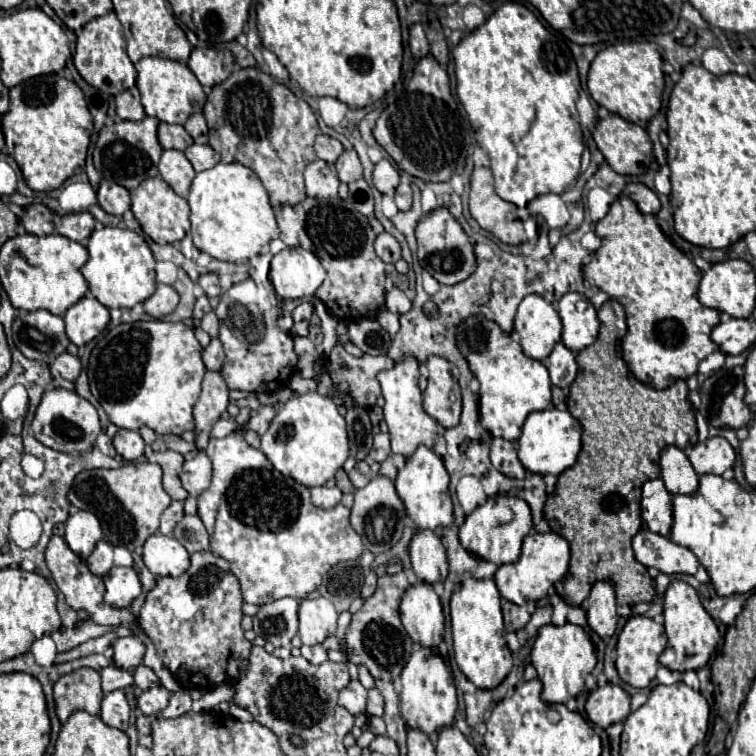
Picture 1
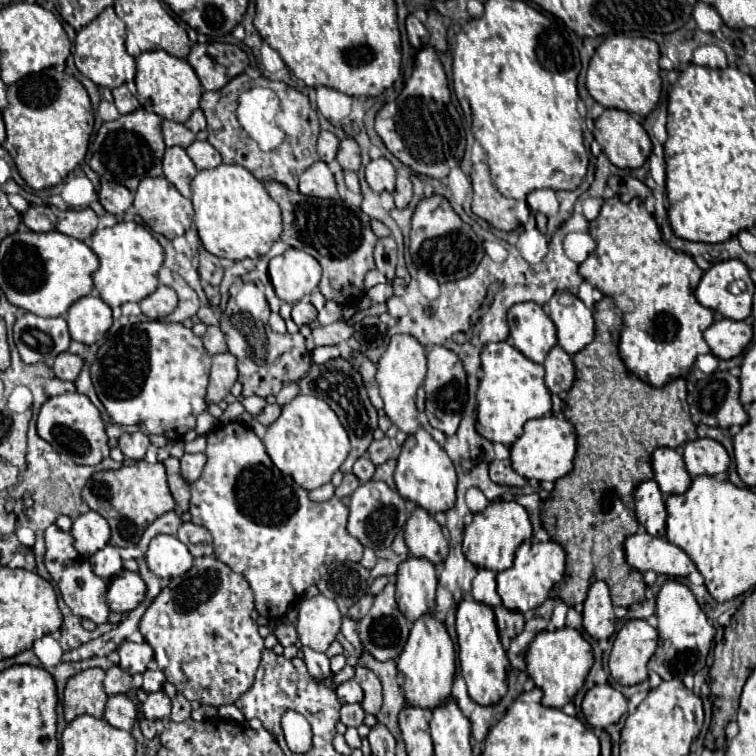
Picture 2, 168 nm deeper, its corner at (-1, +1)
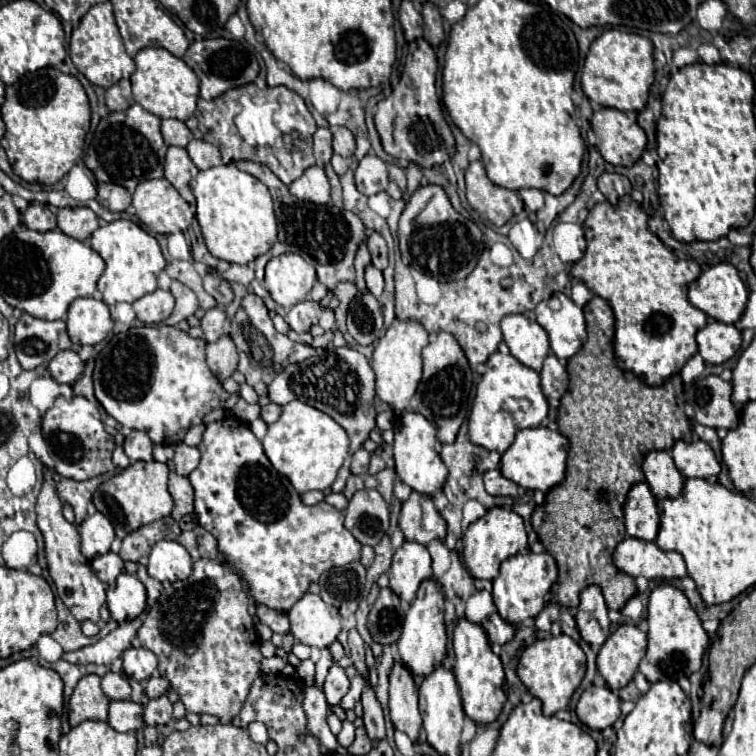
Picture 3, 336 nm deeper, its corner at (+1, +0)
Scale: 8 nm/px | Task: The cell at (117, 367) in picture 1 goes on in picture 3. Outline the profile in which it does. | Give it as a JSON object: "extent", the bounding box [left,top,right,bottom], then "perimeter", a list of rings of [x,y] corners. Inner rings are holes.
{"extent":[94,325,222,443],"perimeter":[[[152,325],[128,329],[126,333],[114,335],[112,341],[108,341],[108,345],[96,357],[94,395],[100,405],[120,425],[148,433],[154,443],[180,443],[192,425],[200,425],[204,421],[204,415],[220,405],[220,393],[222,385],[206,365],[206,341],[194,339],[178,327]]]}

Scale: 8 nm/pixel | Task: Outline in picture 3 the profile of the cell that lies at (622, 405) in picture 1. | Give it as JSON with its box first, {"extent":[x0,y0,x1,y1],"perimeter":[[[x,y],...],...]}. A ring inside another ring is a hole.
{"extent":[532,297,692,609],"perimeter":[[[594,297],[590,303],[586,303],[584,307],[584,315],[586,315],[586,325],[588,325],[588,341],[582,345],[582,349],[572,357],[568,359],[568,373],[570,373],[570,385],[568,385],[568,391],[566,395],[560,399],[560,407],[558,407],[557,424],[558,429],[562,435],[568,437],[570,441],[570,449],[568,449],[568,465],[566,465],[566,479],[558,485],[558,487],[552,487],[548,493],[546,493],[545,502],[535,507],[532,513],[532,523],[542,523],[539,527],[536,526],[537,535],[542,545],[546,547],[546,551],[556,559],[558,567],[558,578],[556,583],[558,584],[558,592],[556,595],[557,603],[564,608],[575,608],[580,603],[580,593],[582,589],[586,589],[588,585],[600,585],[602,587],[602,593],[604,593],[604,599],[606,599],[606,605],[608,609],[622,609],[624,603],[634,597],[638,593],[638,587],[634,583],[634,577],[622,573],[620,569],[616,569],[614,565],[614,549],[618,545],[618,537],[620,541],[626,537],[626,525],[624,525],[624,501],[626,501],[626,495],[632,487],[632,483],[642,483],[644,481],[644,473],[642,473],[642,459],[648,451],[654,451],[654,449],[670,449],[674,443],[678,440],[683,440],[686,443],[692,442],[692,428],[691,423],[683,406],[678,406],[677,397],[683,392],[683,381],[679,374],[673,375],[666,380],[666,383],[658,385],[658,387],[650,387],[646,383],[642,383],[636,375],[628,375],[624,373],[622,369],[616,367],[616,361],[614,361],[614,313],[608,305],[606,299],[602,297]]]}

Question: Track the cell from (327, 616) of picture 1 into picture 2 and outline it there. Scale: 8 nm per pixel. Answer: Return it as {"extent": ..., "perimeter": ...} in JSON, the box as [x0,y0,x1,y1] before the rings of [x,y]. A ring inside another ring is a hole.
{"extent":[296,594,342,652],"perimeter":[[[322,594],[314,598],[304,598],[298,604],[296,632],[298,640],[318,652],[326,652],[328,646],[336,640],[342,626],[342,614],[330,598]]]}

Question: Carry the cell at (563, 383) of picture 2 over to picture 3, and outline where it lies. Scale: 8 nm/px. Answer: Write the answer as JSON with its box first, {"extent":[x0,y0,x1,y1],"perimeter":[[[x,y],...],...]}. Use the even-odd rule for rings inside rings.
{"extent":[540,353,568,399],"perimeter":[[[550,353],[544,359],[540,377],[542,377],[542,391],[548,399],[560,399],[568,389],[568,371],[554,353]]]}

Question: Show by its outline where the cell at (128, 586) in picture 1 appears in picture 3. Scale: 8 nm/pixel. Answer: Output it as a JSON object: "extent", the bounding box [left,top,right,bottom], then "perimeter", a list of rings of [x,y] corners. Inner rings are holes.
{"extent":[108,573,146,623],"perimeter":[[[120,573],[114,587],[108,589],[108,611],[116,623],[136,619],[146,607],[146,587],[136,575]]]}

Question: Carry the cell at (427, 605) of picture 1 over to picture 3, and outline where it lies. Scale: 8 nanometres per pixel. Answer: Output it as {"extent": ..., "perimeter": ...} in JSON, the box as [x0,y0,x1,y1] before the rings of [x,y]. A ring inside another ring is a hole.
{"extent":[390,541,432,605],"perimeter":[[[404,541],[394,553],[390,569],[390,589],[410,605],[422,581],[432,577],[430,553],[424,545]]]}

